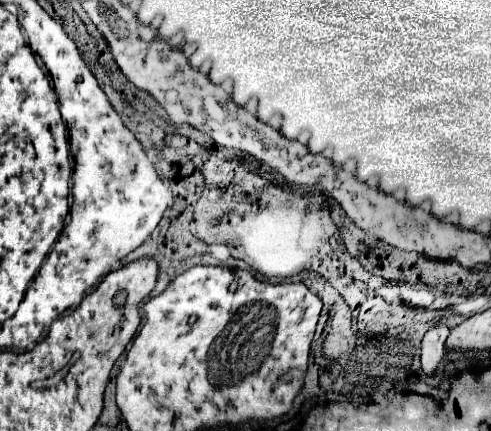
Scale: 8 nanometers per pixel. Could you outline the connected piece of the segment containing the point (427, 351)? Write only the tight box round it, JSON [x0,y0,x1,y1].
[422,322,450,374]

